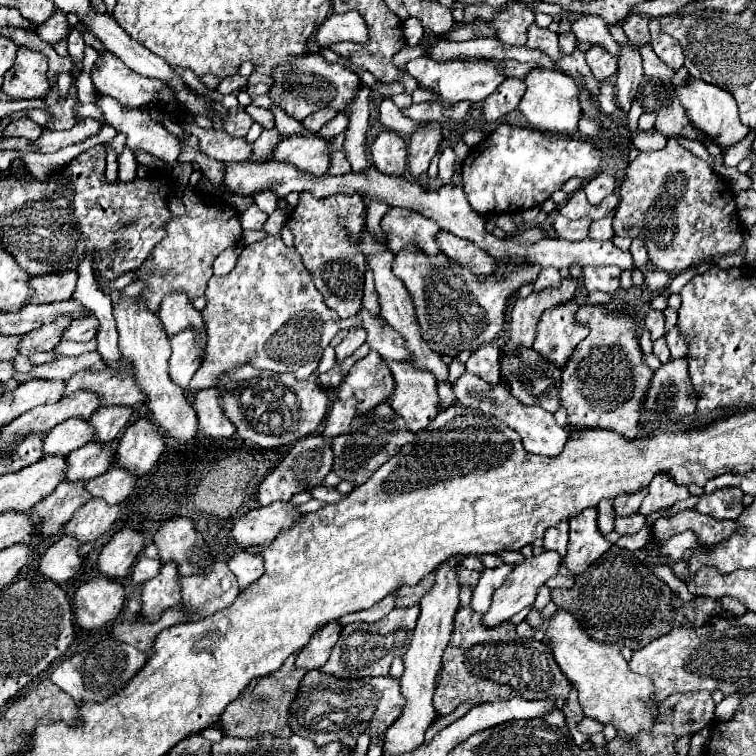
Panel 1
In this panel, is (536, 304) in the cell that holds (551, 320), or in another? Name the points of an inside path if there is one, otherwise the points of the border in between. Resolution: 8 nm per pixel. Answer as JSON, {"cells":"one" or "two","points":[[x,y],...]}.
{"cells":"two","points":[[533,348],[536,327],[538,321],[540,320],[540,317],[542,317],[542,315],[547,310],[557,307],[560,304]]}

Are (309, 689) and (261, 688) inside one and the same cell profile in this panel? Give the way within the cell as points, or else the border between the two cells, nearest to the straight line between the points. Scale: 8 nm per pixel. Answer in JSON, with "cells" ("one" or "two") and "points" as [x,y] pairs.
{"cells":"two","points":[[293,734],[289,726],[289,708],[296,696],[300,681],[307,671]]}

